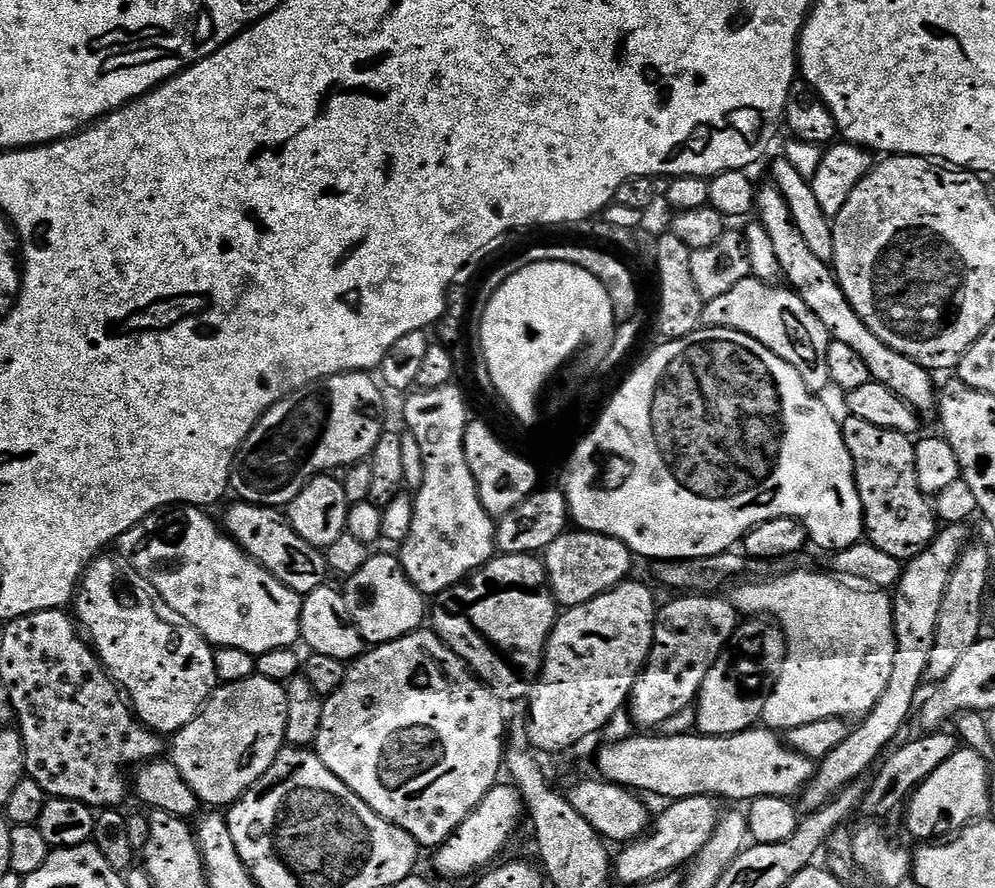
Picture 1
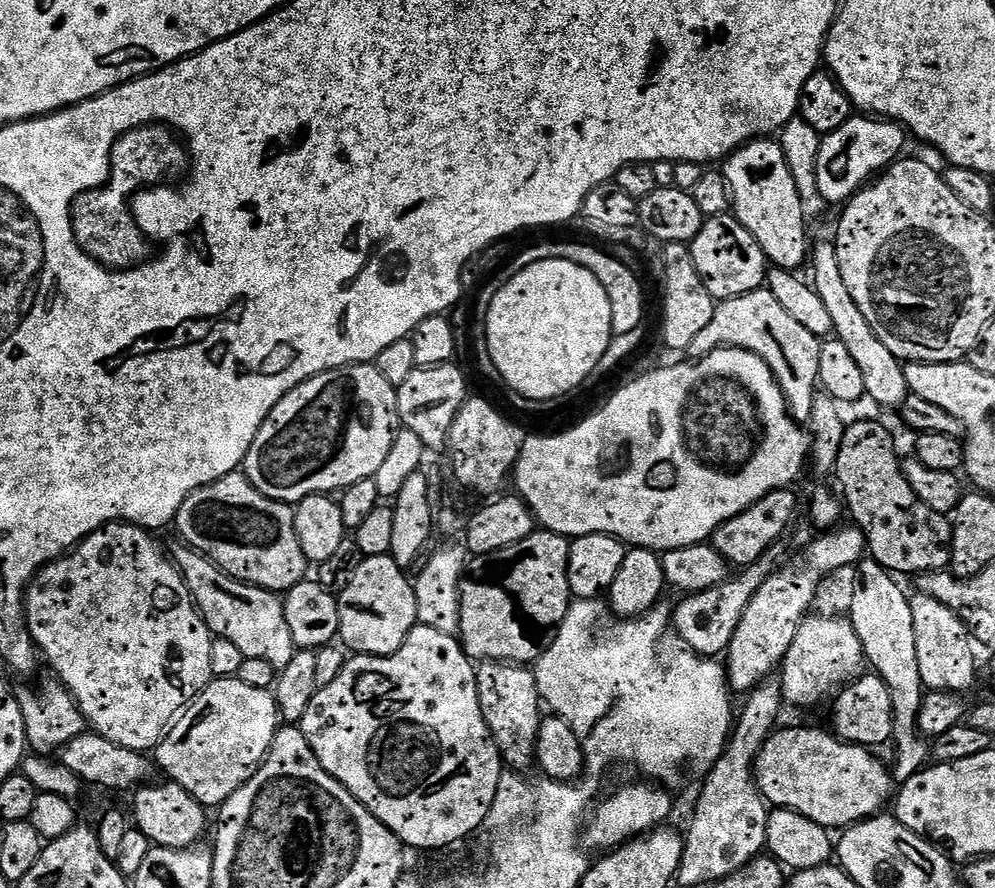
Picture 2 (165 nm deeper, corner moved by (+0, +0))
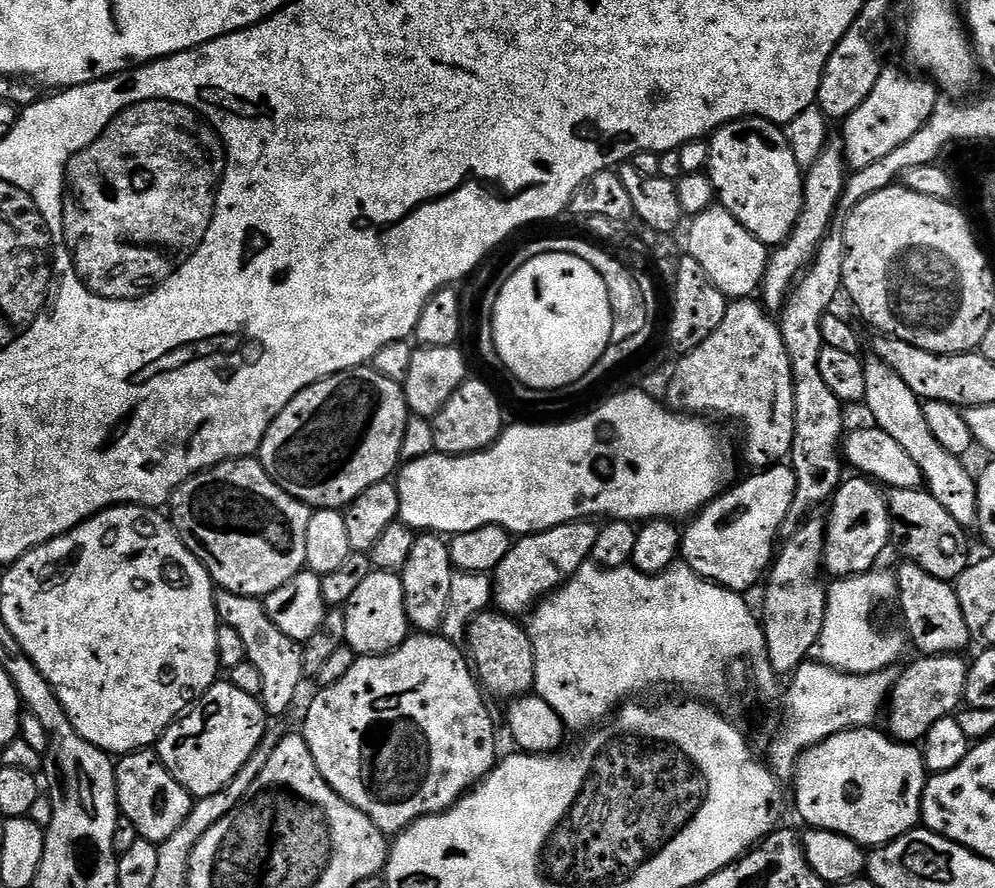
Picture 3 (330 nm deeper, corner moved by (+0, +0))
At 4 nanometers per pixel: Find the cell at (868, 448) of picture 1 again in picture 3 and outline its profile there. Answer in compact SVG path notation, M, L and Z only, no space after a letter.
M892 490L887 493L886 499L888 514L893 519L890 540L893 545L897 544L900 547L903 559L922 566L926 574L934 574L934 578L939 580L957 580L970 563L964 527L954 522L954 518L946 514L946 509L933 496L921 494L919 491Z

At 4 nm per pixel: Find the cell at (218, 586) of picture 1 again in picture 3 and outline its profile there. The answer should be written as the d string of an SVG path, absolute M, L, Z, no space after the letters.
M220 590L216 594L216 612L220 615L221 624L232 627L242 637L248 655L247 663L254 665L258 674L262 674L260 696L264 711L272 718L282 715L295 702L296 691L306 680L303 647L297 641L286 638L286 634L270 622L268 612L259 599Z

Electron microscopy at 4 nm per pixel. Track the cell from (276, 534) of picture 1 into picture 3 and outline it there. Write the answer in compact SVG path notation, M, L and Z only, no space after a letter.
M256 458L226 460L196 475L177 488L170 501L170 519L181 542L200 560L212 575L217 589L238 596L263 598L281 588L306 568L306 530L310 526L313 509L295 500L279 488L266 474Z

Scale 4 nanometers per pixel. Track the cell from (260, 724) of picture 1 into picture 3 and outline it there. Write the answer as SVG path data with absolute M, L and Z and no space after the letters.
M217 682L180 719L172 721L172 725L160 736L154 752L164 769L192 797L213 796L221 792L253 759L252 755L255 754L256 747L264 740L264 731L267 730L268 723L270 723L270 717L257 697L238 690L238 686L230 682L224 682L224 684Z

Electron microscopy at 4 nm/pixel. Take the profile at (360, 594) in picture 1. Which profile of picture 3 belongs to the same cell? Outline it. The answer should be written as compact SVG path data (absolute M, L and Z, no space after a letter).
M372 570L361 580L358 590L348 599L343 609L346 618L346 644L356 651L357 657L385 656L400 647L410 635L406 618L404 587L399 575Z

